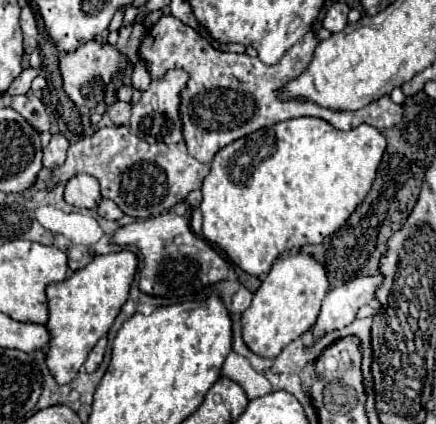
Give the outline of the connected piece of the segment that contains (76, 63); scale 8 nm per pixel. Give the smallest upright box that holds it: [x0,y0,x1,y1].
[59,23,145,111]

